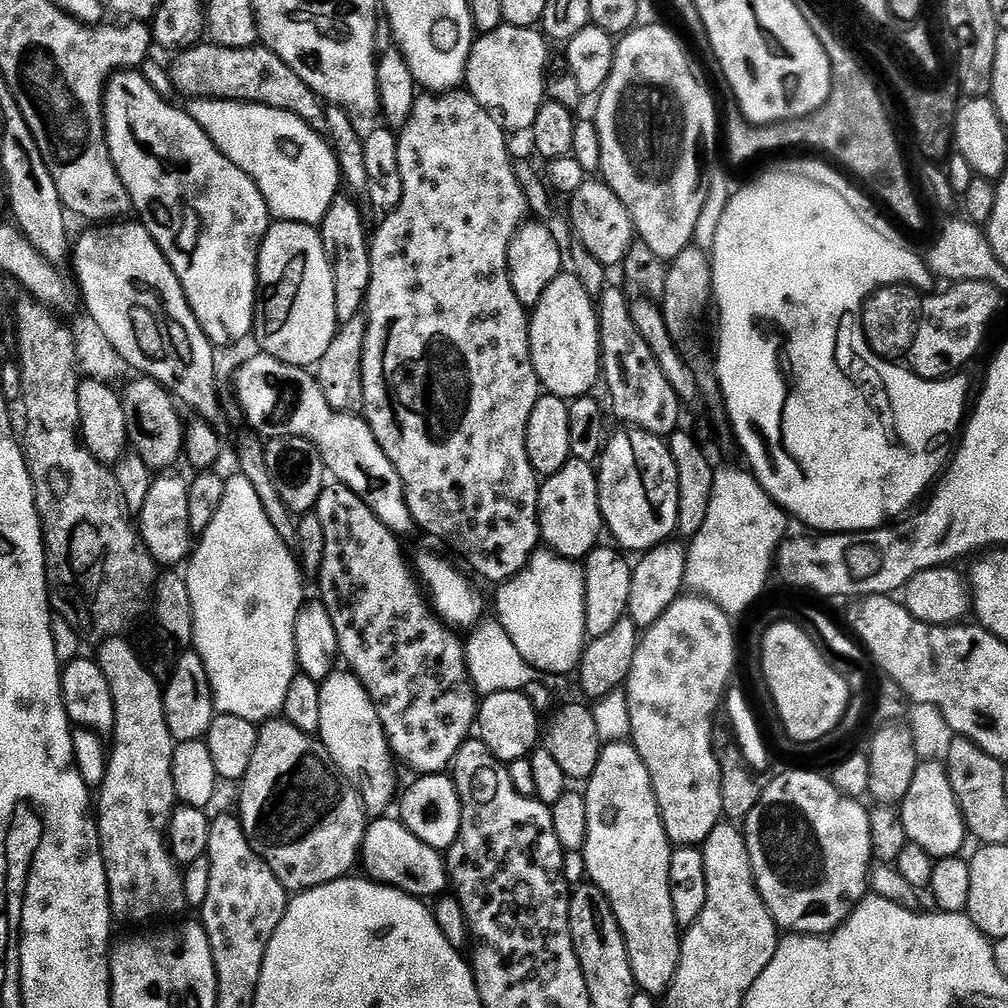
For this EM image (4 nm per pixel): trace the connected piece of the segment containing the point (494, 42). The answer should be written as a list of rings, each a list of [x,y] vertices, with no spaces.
[[[506,23],[473,41],[465,72],[466,90],[479,105],[500,114],[501,127],[509,133],[531,131],[538,110],[545,103],[548,47],[547,37],[539,29]]]

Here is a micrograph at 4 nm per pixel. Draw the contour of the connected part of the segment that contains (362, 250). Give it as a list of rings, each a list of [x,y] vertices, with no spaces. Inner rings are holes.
[[[337,194],[330,202],[330,210],[326,210],[318,231],[334,274],[336,319],[340,322],[354,319],[361,315],[370,282],[370,232],[364,229],[364,216],[350,197]]]

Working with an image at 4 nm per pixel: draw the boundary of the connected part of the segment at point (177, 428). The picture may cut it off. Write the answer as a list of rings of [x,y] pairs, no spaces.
[[[132,378],[124,386],[119,395],[125,414],[125,434],[131,451],[136,452],[138,458],[142,458],[142,462],[146,462],[149,470],[171,469],[168,467],[176,459],[181,459],[186,435],[186,424],[185,421],[180,421],[181,409],[177,401],[172,393],[165,390],[156,380]]]

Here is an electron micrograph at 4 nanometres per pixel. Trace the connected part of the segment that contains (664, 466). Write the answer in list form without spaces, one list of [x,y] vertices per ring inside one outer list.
[[[631,426],[617,429],[612,437],[603,441],[594,468],[600,519],[607,535],[609,532],[625,553],[643,554],[656,544],[665,543],[671,537],[668,535],[677,531],[678,470],[661,437]]]

